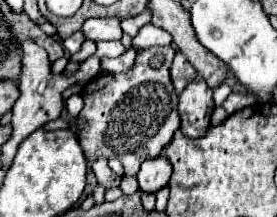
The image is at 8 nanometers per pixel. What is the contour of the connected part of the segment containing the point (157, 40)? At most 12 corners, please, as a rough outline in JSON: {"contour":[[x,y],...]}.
{"contour":[[147,24],[133,38],[133,48],[171,44],[171,36]]}

